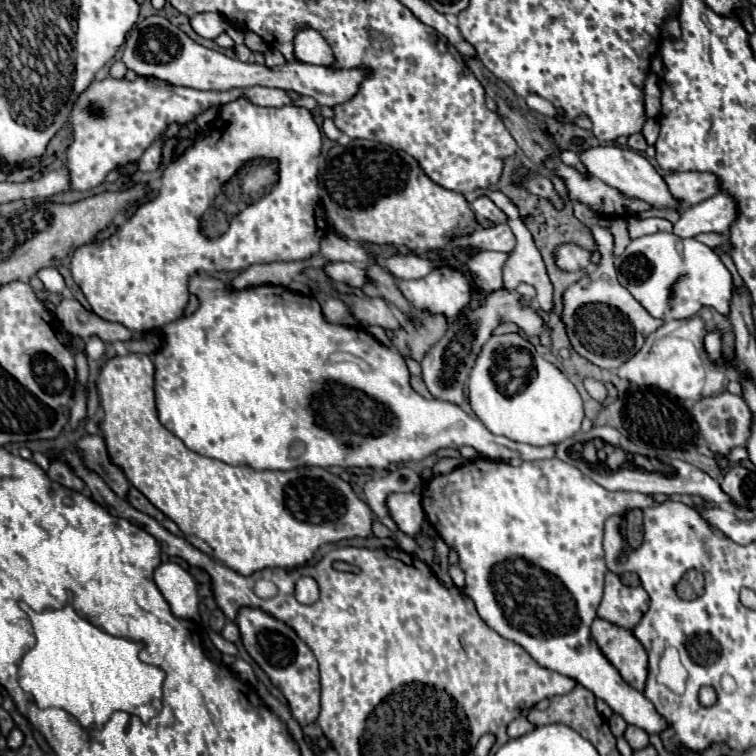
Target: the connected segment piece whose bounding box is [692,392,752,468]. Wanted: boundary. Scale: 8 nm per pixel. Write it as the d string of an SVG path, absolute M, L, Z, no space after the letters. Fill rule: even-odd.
M724 392L720 396L712 396L712 398L704 398L704 400L698 400L694 410L692 410L692 416L700 428L700 434L704 436L704 440L708 440L710 448L720 454L722 458L718 458L720 466L726 468L728 462L724 458L724 454L728 450L732 450L734 446L744 446L744 440L748 440L748 416L752 416L748 412L748 406L744 404L744 400L740 396L734 396L730 392Z

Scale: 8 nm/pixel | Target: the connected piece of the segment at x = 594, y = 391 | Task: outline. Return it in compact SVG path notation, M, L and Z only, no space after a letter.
M586 378L586 380L584 380L584 386L586 386L588 394L590 394L596 402L604 402L604 398L606 398L606 388L604 388L602 382L598 382L598 380L594 380L594 378Z

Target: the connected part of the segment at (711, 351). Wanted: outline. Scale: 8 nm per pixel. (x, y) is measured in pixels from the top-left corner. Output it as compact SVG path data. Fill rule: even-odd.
M708 332L704 338L704 346L708 356L712 356L712 360L720 360L722 358L722 342L720 342L720 334L718 332Z

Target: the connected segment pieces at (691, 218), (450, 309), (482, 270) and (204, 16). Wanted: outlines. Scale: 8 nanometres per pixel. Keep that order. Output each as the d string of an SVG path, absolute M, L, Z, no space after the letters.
M718 192L716 196L680 212L680 220L674 224L674 234L694 238L702 232L728 232L736 218L736 200L728 192Z
M434 268L424 280L398 280L396 286L416 310L430 310L456 318L470 302L472 282L462 270Z
M480 252L470 258L468 268L474 284L486 292L502 288L502 264L508 256L506 252Z
M200 12L200 14L194 14L190 18L190 24L192 24L192 28L202 38L210 38L210 40L220 36L228 28L226 18L222 14L218 14L218 12Z

